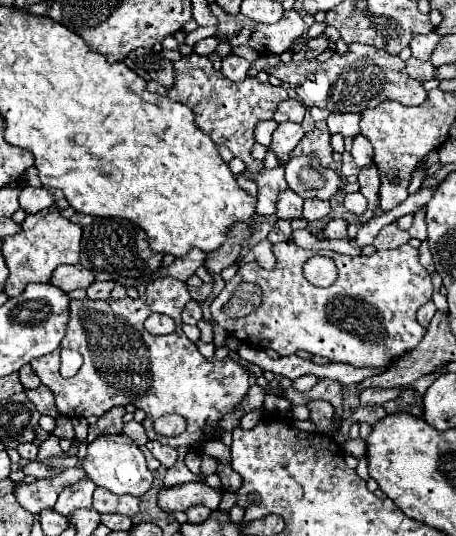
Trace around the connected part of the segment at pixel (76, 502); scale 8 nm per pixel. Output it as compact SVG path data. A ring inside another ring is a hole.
M86 478L86 480L78 480L78 484L72 484L70 488L62 490L58 496L58 502L54 506L56 512L68 516L72 514L76 508L92 508L92 492L94 492L94 484Z

